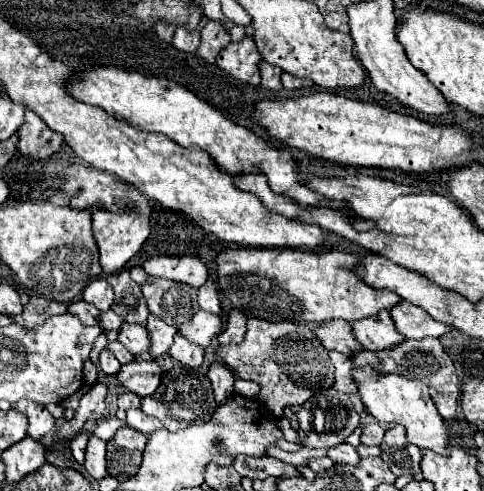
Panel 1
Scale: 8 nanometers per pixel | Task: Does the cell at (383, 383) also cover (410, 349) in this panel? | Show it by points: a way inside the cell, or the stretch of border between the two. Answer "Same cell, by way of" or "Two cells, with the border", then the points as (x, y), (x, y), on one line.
Two cells, with the border (353, 365), (373, 365), (383, 374), (395, 373), (408, 379), (412, 378), (425, 382), (439, 414), (446, 421)

